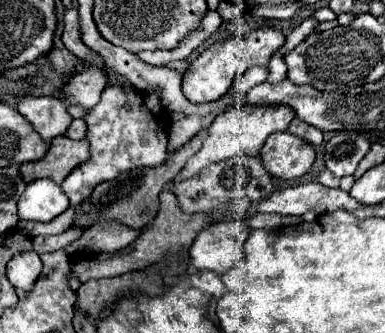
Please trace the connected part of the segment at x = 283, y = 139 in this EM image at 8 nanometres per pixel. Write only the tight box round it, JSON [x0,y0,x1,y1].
[260,132,316,180]

